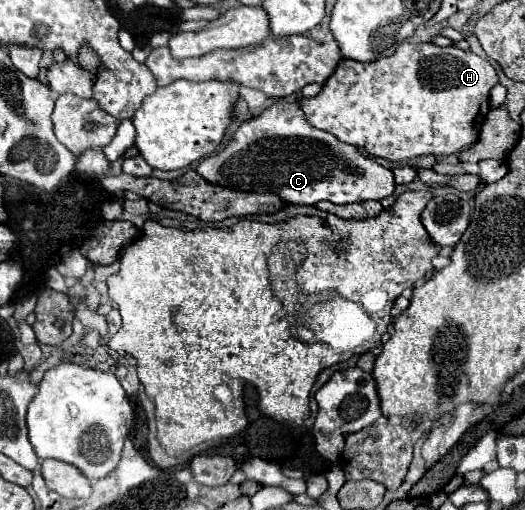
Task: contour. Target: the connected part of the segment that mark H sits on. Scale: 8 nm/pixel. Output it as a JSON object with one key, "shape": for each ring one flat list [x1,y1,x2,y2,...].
{"shape":[[404,41,404,45,400,45,392,57,382,57,372,65,340,61,336,71,322,85,322,91,310,99,302,97,298,105,312,127,328,131,340,141,364,149,372,157,400,163,420,155,446,157,474,145,478,141,480,127,490,111,488,91,496,83,498,75,494,67,472,51,462,51,458,47,438,47,434,43]]}

